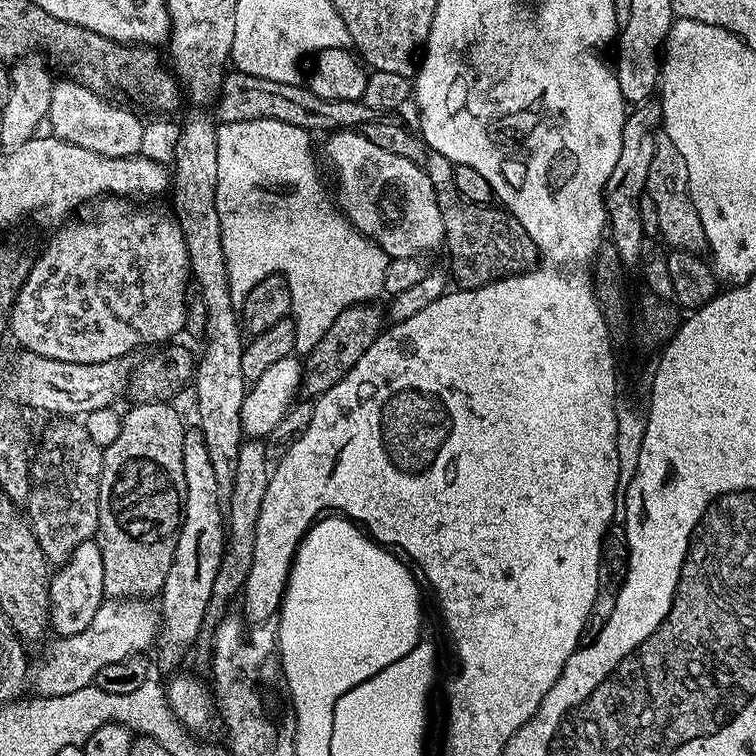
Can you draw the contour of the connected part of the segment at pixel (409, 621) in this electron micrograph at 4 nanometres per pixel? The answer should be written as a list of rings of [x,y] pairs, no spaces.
[[[325,515],[309,528],[292,560],[284,601],[274,624],[278,664],[280,660],[280,672],[292,703],[292,720],[297,716],[300,720],[328,720],[328,736],[332,738],[335,703],[347,691],[410,653],[422,640],[420,588],[411,571],[413,569],[395,551],[376,543],[365,529],[343,515]]]

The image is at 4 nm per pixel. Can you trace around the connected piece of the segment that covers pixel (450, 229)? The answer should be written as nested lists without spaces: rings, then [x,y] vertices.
[[[429,151],[428,161],[422,167],[434,186],[438,210],[442,210],[444,244],[448,248],[448,260],[452,263],[450,276],[455,283],[456,280],[460,283],[457,285],[461,289],[481,288],[495,280],[517,276],[537,263],[538,253],[534,242],[511,211],[475,204],[458,194],[458,186],[454,186],[454,166],[442,154]]]

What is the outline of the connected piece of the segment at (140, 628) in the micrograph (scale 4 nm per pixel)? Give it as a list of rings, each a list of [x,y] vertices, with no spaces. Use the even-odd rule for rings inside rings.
[[[105,599],[98,614],[94,614],[90,626],[86,626],[82,634],[53,639],[53,644],[41,654],[40,661],[31,665],[31,687],[36,687],[37,697],[74,694],[74,690],[87,688],[95,681],[102,666],[122,664],[131,656],[147,653],[157,643],[161,627],[159,607],[151,599]]]

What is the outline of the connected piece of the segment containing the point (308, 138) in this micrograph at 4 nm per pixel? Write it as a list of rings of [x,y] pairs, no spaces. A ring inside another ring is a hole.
[[[247,120],[246,122],[230,122],[220,124],[216,130],[216,146],[218,148],[218,186],[216,187],[216,205],[218,206],[218,222],[222,226],[222,254],[226,258],[226,270],[228,271],[228,281],[230,282],[230,294],[233,300],[243,302],[246,294],[258,286],[267,276],[283,276],[290,290],[292,299],[291,319],[294,321],[296,329],[295,351],[306,354],[322,342],[326,330],[330,330],[330,325],[342,310],[346,310],[355,304],[366,304],[375,301],[376,295],[384,288],[384,279],[388,276],[388,264],[390,258],[382,250],[382,246],[375,244],[369,237],[357,232],[348,222],[348,217],[334,206],[333,201],[324,193],[324,188],[320,185],[320,180],[316,177],[316,160],[312,157],[313,137],[304,128],[290,126],[290,122],[278,122],[277,120]]]

